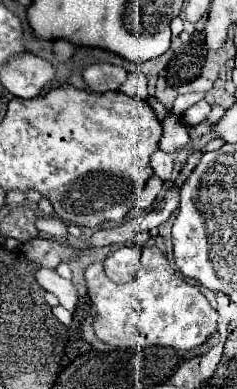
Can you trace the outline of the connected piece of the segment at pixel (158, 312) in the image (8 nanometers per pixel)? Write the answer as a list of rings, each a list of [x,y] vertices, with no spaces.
[[[157,246],[141,248],[139,270],[131,282],[115,284],[105,276],[103,264],[91,264],[85,270],[85,284],[95,306],[95,338],[115,348],[171,346],[175,350],[191,350],[217,330],[217,310],[211,308],[195,284],[175,274]]]

